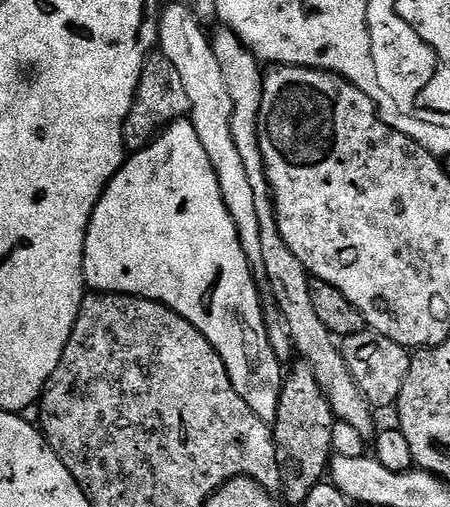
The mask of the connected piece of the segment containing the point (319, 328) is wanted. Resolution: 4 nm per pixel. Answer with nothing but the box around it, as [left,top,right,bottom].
[211,30,375,437]

